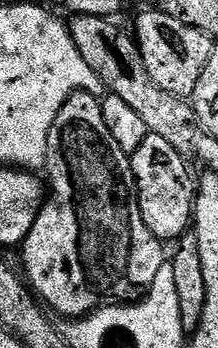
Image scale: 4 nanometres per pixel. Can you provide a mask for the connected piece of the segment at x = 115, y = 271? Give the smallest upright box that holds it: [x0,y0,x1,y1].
[22,90,166,320]

